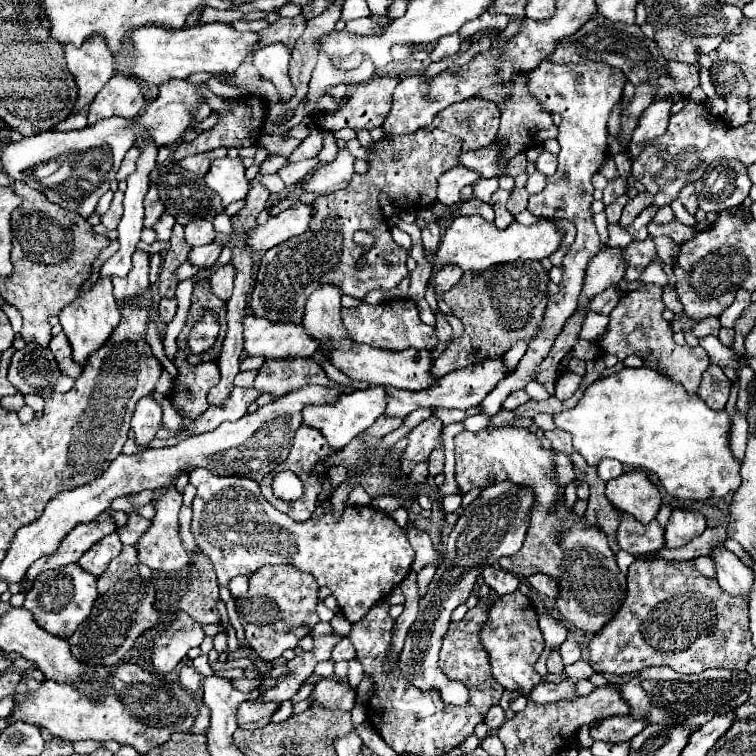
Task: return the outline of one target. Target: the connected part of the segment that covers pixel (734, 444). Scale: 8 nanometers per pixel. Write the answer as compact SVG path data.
M735 409L733 413L733 425L731 425L731 449L735 451L733 455L741 461L743 453L745 453L745 443L747 443L747 419Z

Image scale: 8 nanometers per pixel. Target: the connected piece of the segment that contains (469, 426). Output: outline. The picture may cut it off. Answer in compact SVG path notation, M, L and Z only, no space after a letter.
M479 413L477 415L467 417L464 421L464 427L466 430L471 432L477 432L481 429L487 428L492 417L485 413Z

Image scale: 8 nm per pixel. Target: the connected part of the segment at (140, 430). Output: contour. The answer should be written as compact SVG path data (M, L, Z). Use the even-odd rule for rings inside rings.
M151 393L149 397L139 399L131 419L131 429L135 431L137 445L147 445L155 437L159 427L161 427L161 405L153 399Z

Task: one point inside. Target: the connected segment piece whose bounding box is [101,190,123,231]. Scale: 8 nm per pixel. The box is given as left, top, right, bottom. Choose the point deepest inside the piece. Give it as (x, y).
(111, 219)

